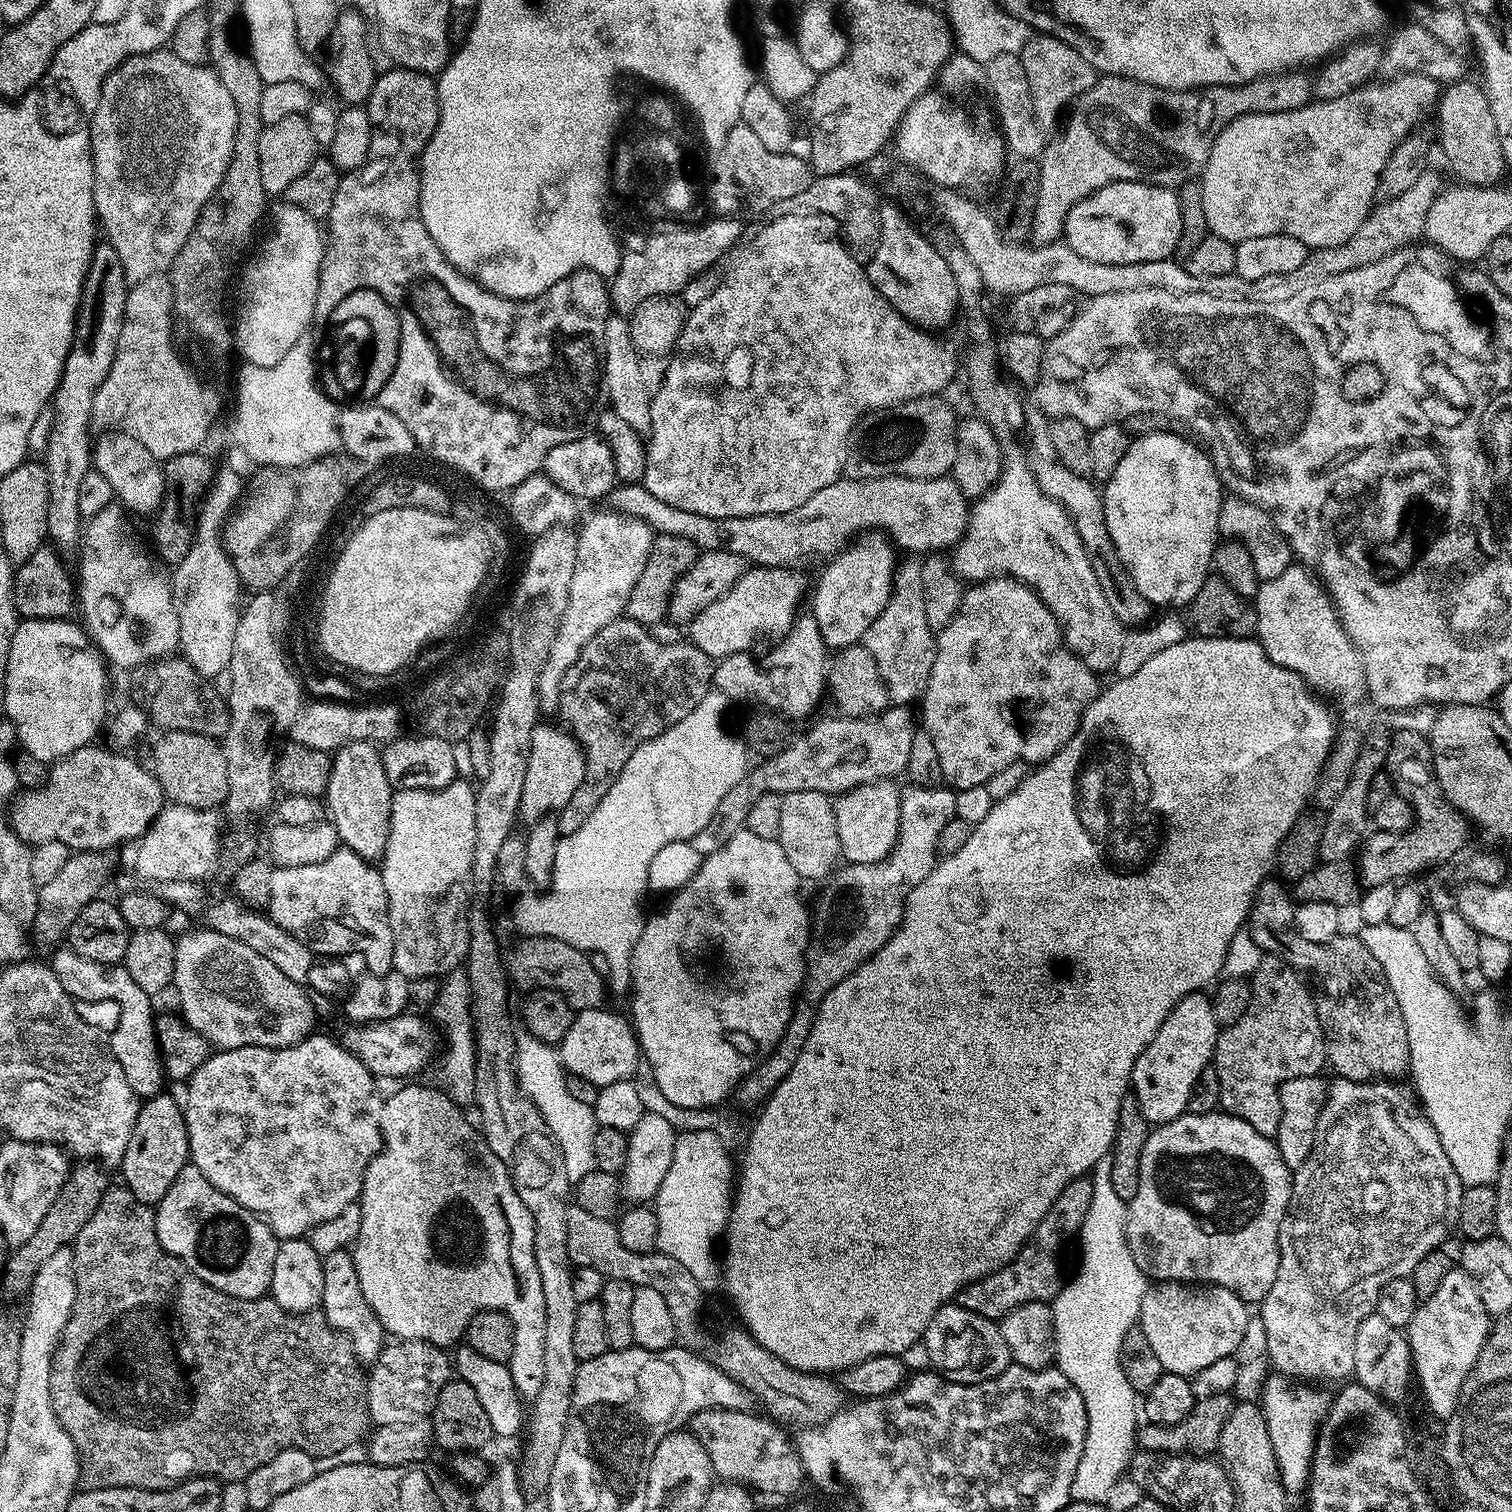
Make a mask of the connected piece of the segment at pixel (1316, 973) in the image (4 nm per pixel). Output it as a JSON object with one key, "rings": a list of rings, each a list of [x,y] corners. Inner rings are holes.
{"rings":[[[1279,879],[1263,880],[1256,892],[1256,900],[1248,912],[1246,932],[1261,948],[1261,953],[1277,956],[1285,960],[1291,968],[1295,968],[1301,977],[1314,989],[1316,997],[1316,1013],[1324,1031],[1324,1051],[1327,1063],[1332,1064],[1335,1075],[1341,1080],[1352,1080],[1356,1084],[1375,1082],[1381,1078],[1400,1078],[1409,1071],[1410,1038],[1406,1038],[1406,1018],[1402,1018],[1402,1010],[1398,1007],[1398,998],[1394,998],[1394,990],[1390,990],[1390,982],[1386,982],[1386,974],[1382,966],[1378,966],[1378,958],[1366,950],[1366,946],[1355,935],[1331,940],[1329,944],[1310,942],[1302,938],[1295,928],[1296,904],[1289,889]]]}

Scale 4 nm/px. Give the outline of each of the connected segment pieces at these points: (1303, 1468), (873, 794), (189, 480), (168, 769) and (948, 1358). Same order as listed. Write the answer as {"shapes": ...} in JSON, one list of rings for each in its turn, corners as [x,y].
{"shapes":[[[[1272,1374],[1264,1384],[1264,1393],[1258,1397],[1258,1403],[1264,1410],[1266,1426],[1270,1430],[1270,1446],[1274,1446],[1274,1458],[1278,1462],[1280,1484],[1288,1494],[1303,1493],[1308,1487],[1308,1479],[1312,1476],[1312,1455],[1316,1449],[1318,1429],[1328,1414],[1329,1393],[1319,1392],[1319,1387],[1309,1386],[1304,1382],[1293,1382],[1283,1374]]],[[[876,780],[835,797],[841,857],[850,864],[873,864],[885,860],[896,844],[900,829],[900,794],[892,780]]],[[[197,450],[163,461],[164,501],[160,503],[160,511],[156,518],[160,520],[152,524],[152,540],[156,543],[155,555],[165,565],[180,564],[182,558],[186,558],[186,554],[192,549],[196,534],[196,511],[214,475],[214,467],[212,468],[211,462],[203,456],[204,454],[203,451]]],[[[164,732],[152,752],[150,771],[162,786],[165,797],[191,808],[215,809],[228,799],[226,758],[223,747],[213,737],[189,732]]],[[[949,1302],[943,1304],[930,1318],[930,1326],[926,1326],[923,1342],[929,1351],[931,1367],[959,1384],[977,1384],[983,1380],[1002,1374],[1012,1363],[1012,1355],[1006,1346],[1006,1338],[1002,1338],[1002,1330],[995,1320],[987,1320],[960,1304]]]]}

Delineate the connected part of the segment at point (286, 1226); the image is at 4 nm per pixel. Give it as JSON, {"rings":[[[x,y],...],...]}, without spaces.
{"rings":[[[319,1034],[310,1035],[302,1042],[285,1048],[242,1046],[241,1048],[213,1051],[208,1060],[202,1062],[202,1066],[198,1066],[195,1074],[188,1077],[186,1081],[188,1093],[185,1094],[184,1100],[182,1096],[184,1121],[190,1142],[188,1151],[190,1163],[198,1166],[198,1170],[202,1170],[202,1174],[206,1174],[209,1182],[218,1186],[218,1190],[222,1190],[222,1194],[234,1198],[234,1202],[246,1206],[246,1210],[255,1212],[261,1220],[265,1220],[268,1229],[280,1240],[307,1237],[311,1228],[322,1222],[330,1222],[330,1218],[338,1218],[338,1214],[342,1214],[342,1210],[346,1210],[346,1206],[359,1201],[366,1170],[372,1159],[379,1154],[380,1146],[384,1143],[380,1127],[382,1126],[382,1106],[385,1097],[380,1096],[376,1084],[378,1084],[377,1077],[373,1076],[370,1070],[366,1070],[366,1066],[362,1066],[362,1062],[358,1058],[354,1058],[354,1054],[350,1054],[350,1050],[343,1048],[339,1039],[332,1037],[331,1040],[330,1037],[319,1036]]]}

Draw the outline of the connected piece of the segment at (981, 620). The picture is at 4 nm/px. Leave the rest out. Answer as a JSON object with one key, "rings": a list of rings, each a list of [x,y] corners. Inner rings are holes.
{"rings":[[[992,576],[988,580],[973,583],[965,591],[962,598],[962,606],[958,606],[958,614],[954,614],[952,621],[936,636],[936,657],[934,666],[930,670],[928,685],[924,687],[922,693],[922,705],[924,704],[923,727],[934,738],[934,746],[938,750],[938,763],[942,765],[944,784],[953,790],[969,788],[970,786],[985,786],[998,770],[1006,770],[1006,766],[1023,762],[1028,766],[1039,766],[1044,761],[1050,759],[1059,748],[1066,746],[1070,738],[1078,730],[1082,722],[1085,710],[1091,701],[1098,695],[1096,688],[1097,673],[1090,671],[1086,662],[1078,658],[1068,648],[1068,643],[1064,641],[1064,629],[1056,620],[1056,615],[1049,610],[1046,602],[1038,598],[1038,594],[1030,586],[1026,586],[1020,580],[1015,580],[1013,576]]]}

